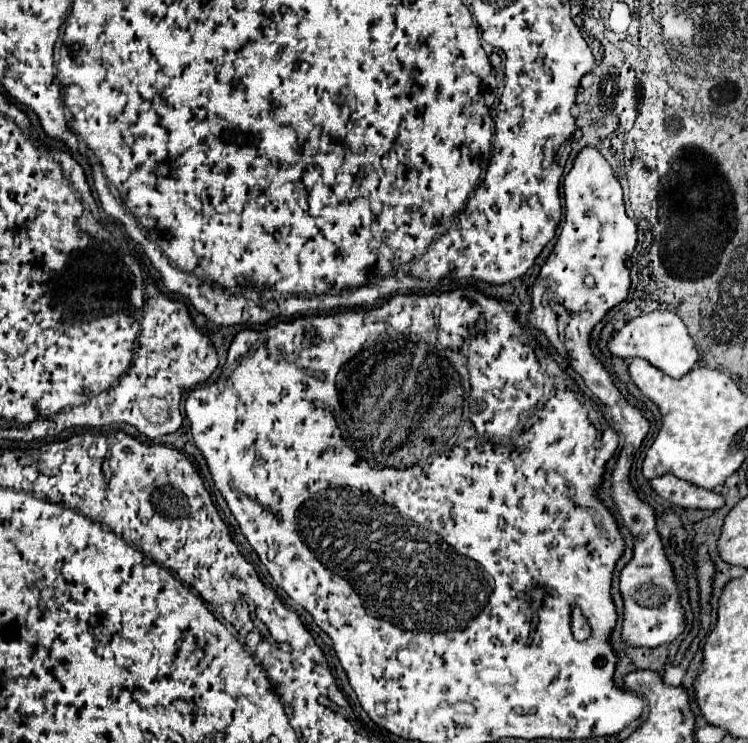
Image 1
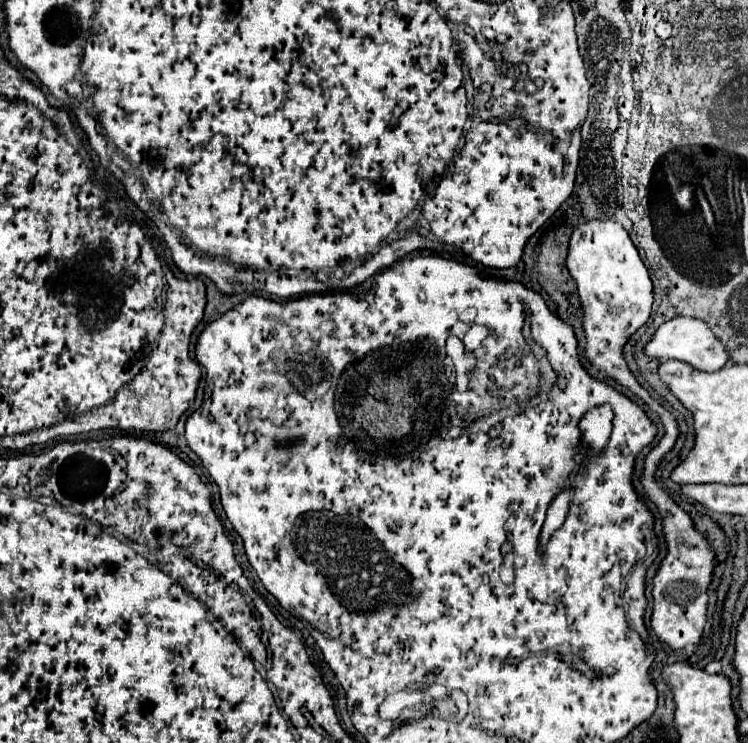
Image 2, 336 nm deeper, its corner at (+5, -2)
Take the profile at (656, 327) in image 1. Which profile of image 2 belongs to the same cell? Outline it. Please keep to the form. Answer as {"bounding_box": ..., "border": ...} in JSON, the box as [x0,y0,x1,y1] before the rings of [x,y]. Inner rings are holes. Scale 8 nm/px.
{"bounding_box":[645,316,729,372],"border":[[[681,316],[659,326],[659,330],[653,334],[651,342],[645,346],[645,354],[651,358],[657,358],[657,360],[681,360],[703,372],[715,372],[729,362],[727,348],[713,336],[711,328],[703,320],[681,318]]]}

